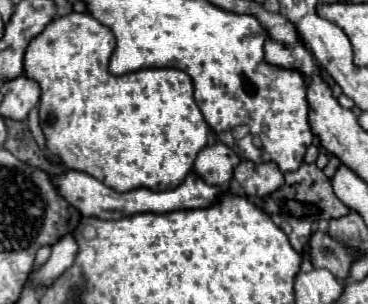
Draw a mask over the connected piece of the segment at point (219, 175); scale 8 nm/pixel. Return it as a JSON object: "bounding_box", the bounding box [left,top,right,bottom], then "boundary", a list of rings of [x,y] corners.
{"bounding_box":[194,144,240,186],"boundary":[[[212,144],[200,150],[194,170],[210,186],[224,186],[232,180],[234,168],[240,164],[240,158],[226,144]]]}

